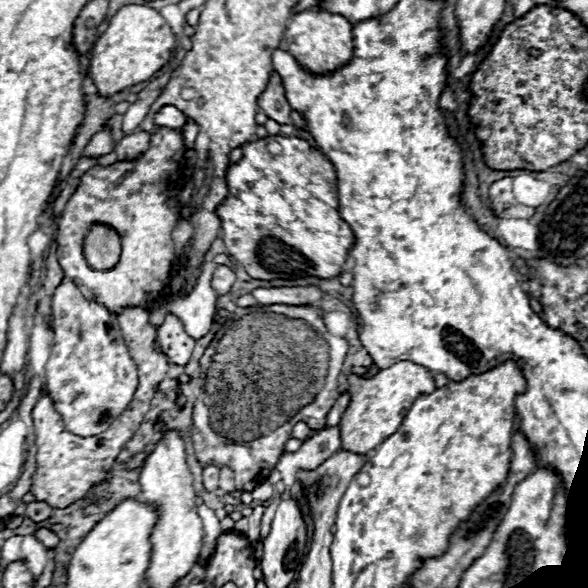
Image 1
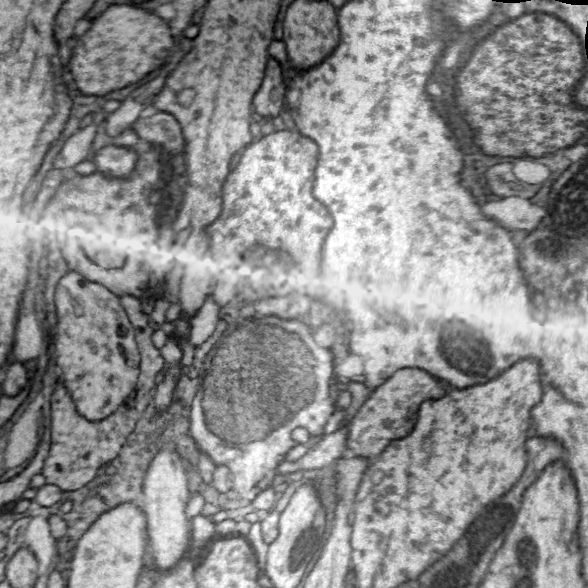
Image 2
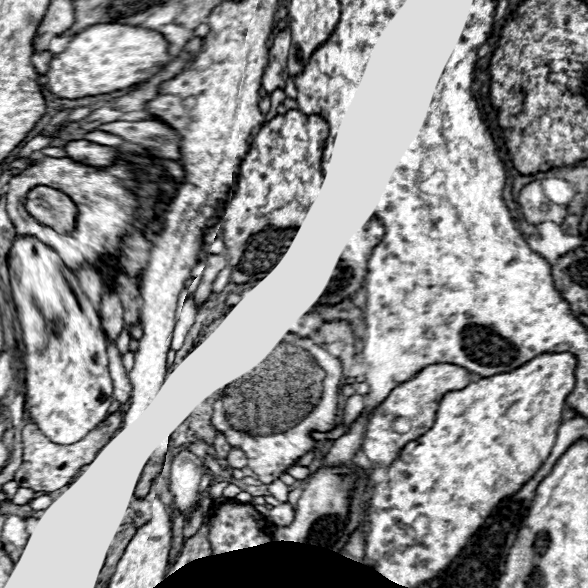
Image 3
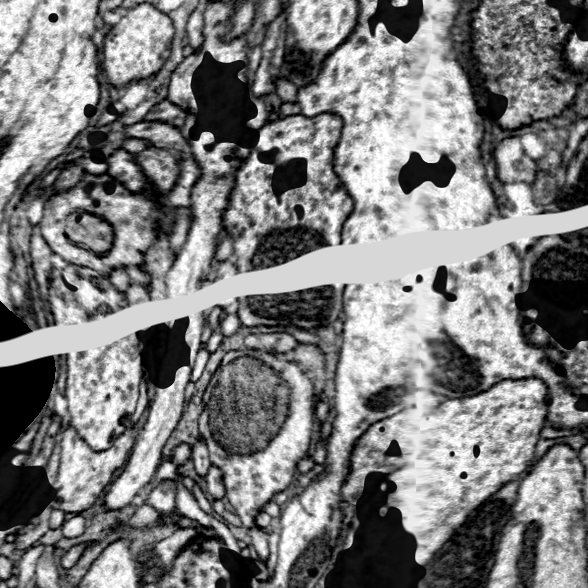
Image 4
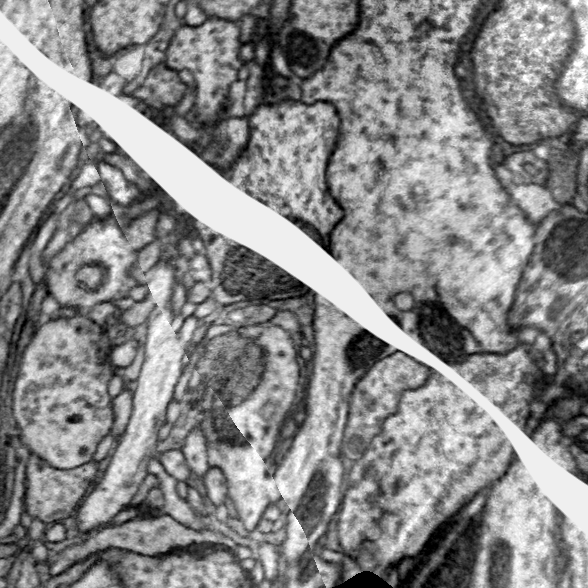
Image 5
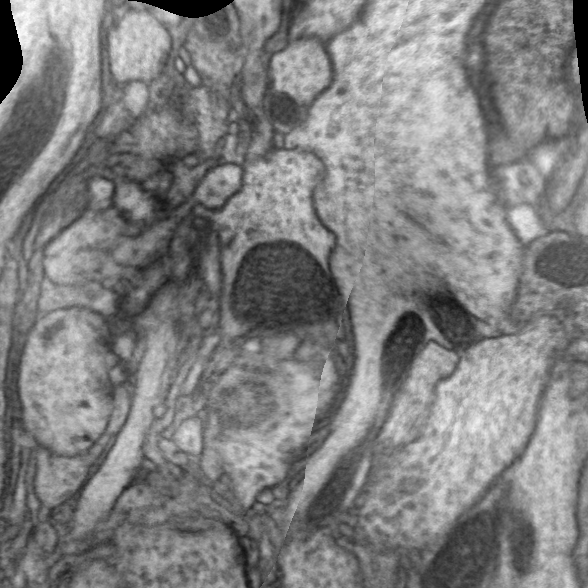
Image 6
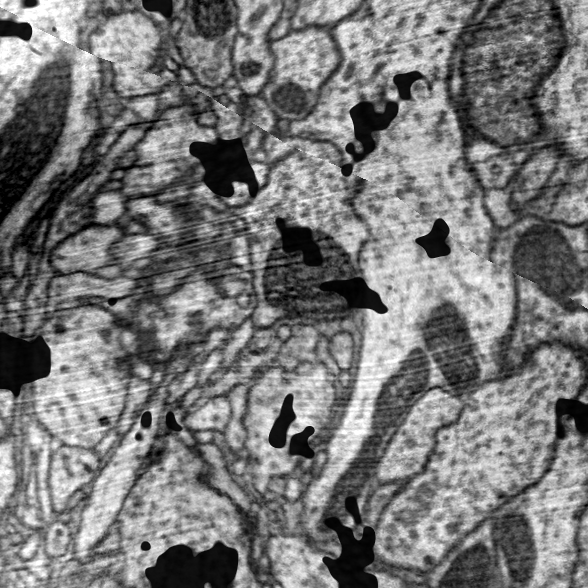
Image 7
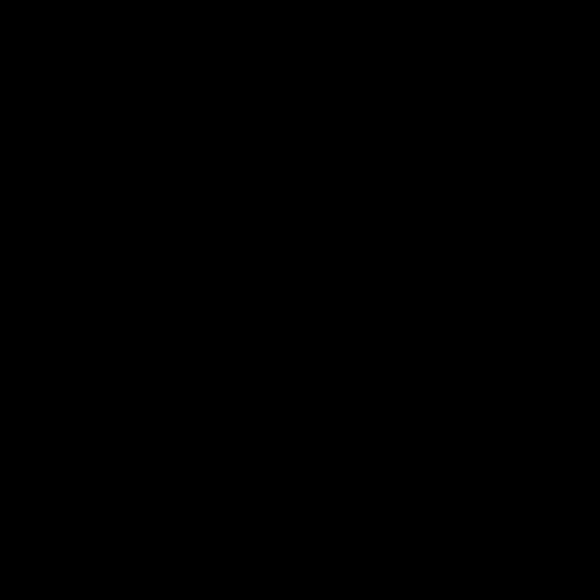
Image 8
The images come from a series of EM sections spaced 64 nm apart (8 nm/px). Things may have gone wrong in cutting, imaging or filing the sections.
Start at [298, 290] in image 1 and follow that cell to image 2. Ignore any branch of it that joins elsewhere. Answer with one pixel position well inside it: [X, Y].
[290, 309]

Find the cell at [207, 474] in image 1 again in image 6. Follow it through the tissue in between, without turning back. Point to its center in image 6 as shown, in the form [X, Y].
[190, 439]

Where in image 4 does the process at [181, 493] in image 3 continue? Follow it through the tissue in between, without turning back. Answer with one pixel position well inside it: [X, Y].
[164, 499]

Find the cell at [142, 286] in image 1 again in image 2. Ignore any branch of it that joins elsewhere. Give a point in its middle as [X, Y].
[123, 211]

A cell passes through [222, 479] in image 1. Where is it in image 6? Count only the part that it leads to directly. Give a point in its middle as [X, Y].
[212, 462]

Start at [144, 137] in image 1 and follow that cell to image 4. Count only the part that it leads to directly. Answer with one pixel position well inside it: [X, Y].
[122, 168]

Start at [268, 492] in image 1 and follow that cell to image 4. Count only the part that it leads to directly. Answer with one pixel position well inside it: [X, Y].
[261, 541]

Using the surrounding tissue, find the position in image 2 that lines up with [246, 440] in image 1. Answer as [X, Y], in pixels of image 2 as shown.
[242, 446]

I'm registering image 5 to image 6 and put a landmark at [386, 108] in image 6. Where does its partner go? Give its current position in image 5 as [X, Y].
[401, 102]

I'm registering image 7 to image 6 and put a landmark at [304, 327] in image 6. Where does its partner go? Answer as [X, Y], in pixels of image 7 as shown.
[327, 318]

